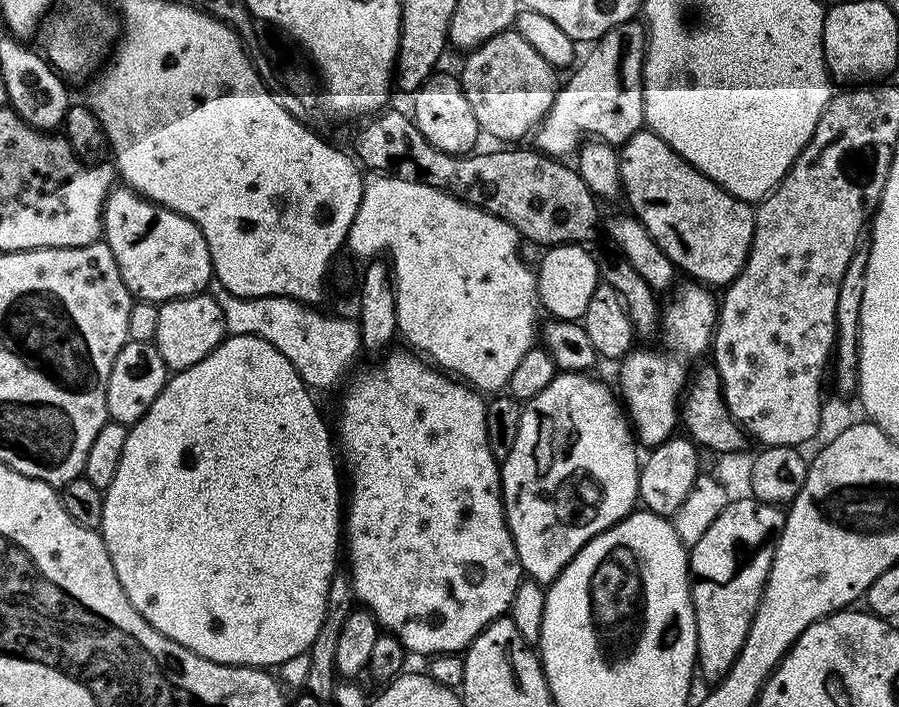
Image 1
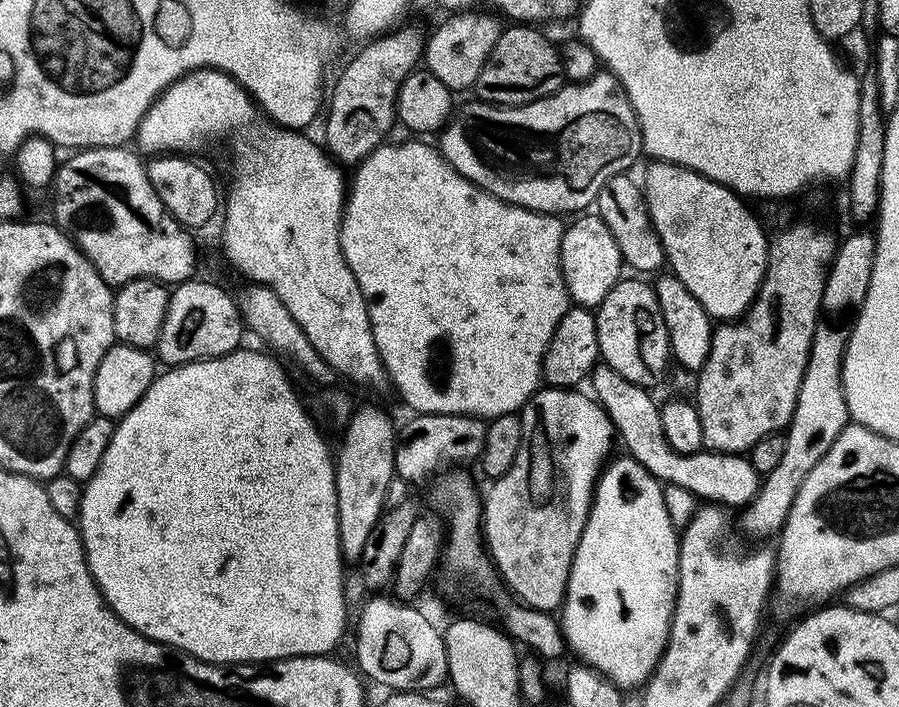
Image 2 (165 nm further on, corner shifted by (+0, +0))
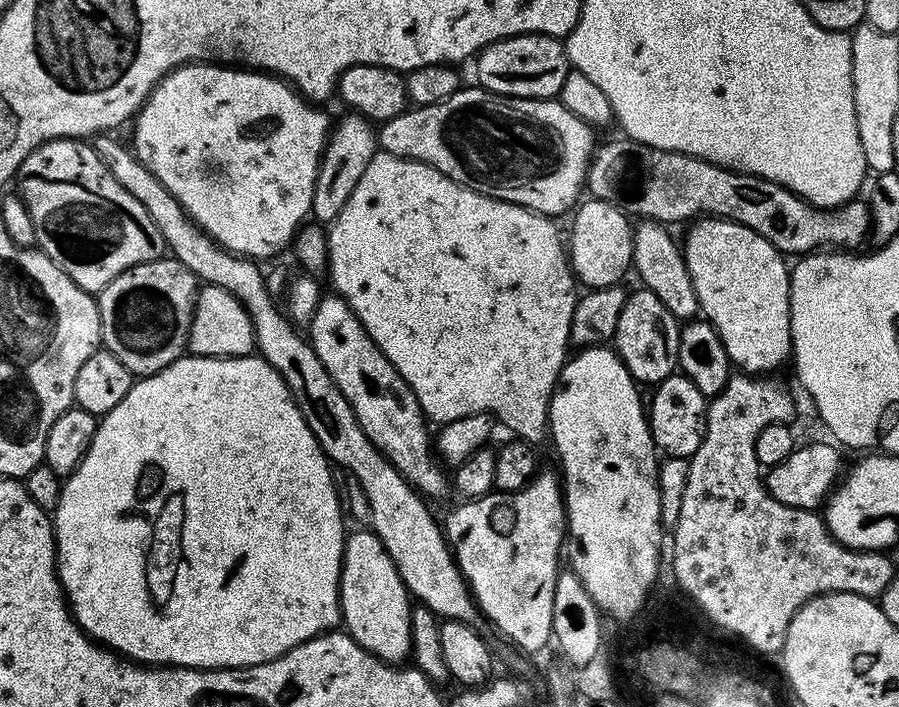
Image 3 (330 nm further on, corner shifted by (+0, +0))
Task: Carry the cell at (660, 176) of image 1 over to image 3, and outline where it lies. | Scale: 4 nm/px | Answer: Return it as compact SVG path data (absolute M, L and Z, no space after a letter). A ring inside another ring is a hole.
M700 218L692 226L682 239L682 251L703 319L714 326L722 346L726 346L728 359L741 373L775 373L775 368L789 363L792 351L792 281L789 261L784 261L787 259L777 248L770 246L762 234L754 234L754 230L733 220Z

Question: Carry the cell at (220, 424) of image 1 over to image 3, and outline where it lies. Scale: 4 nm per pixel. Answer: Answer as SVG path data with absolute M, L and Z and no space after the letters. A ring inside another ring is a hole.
M185 354L179 360L175 360L170 366L166 366L158 374L137 379L131 390L110 410L96 425L96 433L77 466L75 472L63 481L58 506L54 513L54 531L56 533L56 574L60 578L60 585L64 588L64 594L68 601L68 607L72 610L72 616L78 622L80 629L92 637L97 644L107 646L121 656L145 666L175 666L178 668L249 668L255 664L265 664L306 642L315 636L321 636L323 632L333 631L341 623L340 615L340 568L344 564L344 532L345 513L342 511L342 496L336 493L336 484L332 481L333 465L328 455L318 446L318 438L306 426L306 418L298 410L298 406L292 397L292 391L286 386L286 382L278 374L278 370L271 368L259 355L230 356L221 358L218 356L193 356Z

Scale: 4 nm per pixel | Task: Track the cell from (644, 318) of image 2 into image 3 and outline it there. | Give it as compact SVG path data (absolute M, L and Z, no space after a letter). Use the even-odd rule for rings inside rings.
M641 287L639 291L629 291L628 300L622 306L622 314L618 314L614 351L633 380L641 385L655 386L677 371L680 363L678 342L682 324L662 304L658 295L646 287Z

